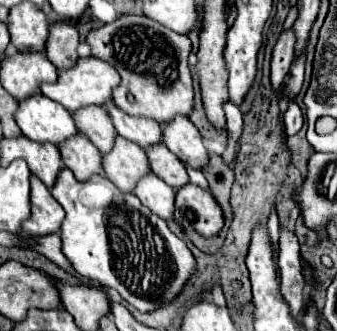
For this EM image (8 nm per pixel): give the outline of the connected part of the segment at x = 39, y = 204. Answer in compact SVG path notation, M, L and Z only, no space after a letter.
M31 175L31 215L23 221L23 231L29 235L59 233L61 223L63 207L53 199L43 181Z

